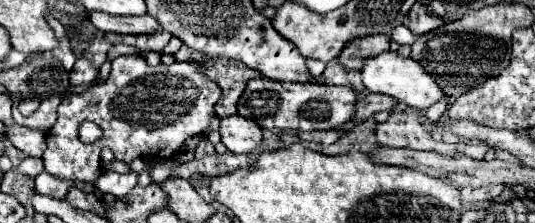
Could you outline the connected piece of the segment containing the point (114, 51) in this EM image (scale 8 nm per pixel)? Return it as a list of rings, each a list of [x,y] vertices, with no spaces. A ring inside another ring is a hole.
[[[112,44],[112,46],[108,48],[106,60],[114,60],[114,58],[118,58],[118,56],[122,56],[122,54],[136,54],[136,52],[138,52],[138,48],[134,48],[134,46],[126,46],[126,44]]]

